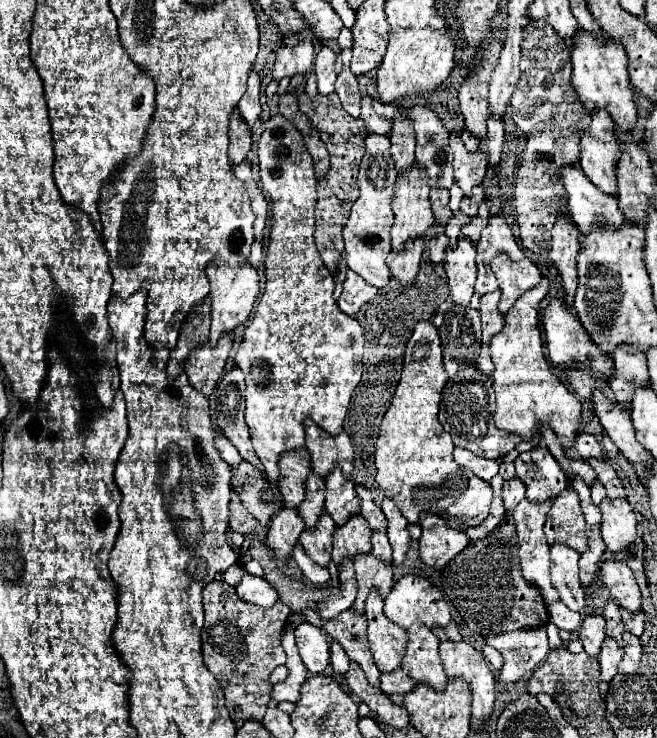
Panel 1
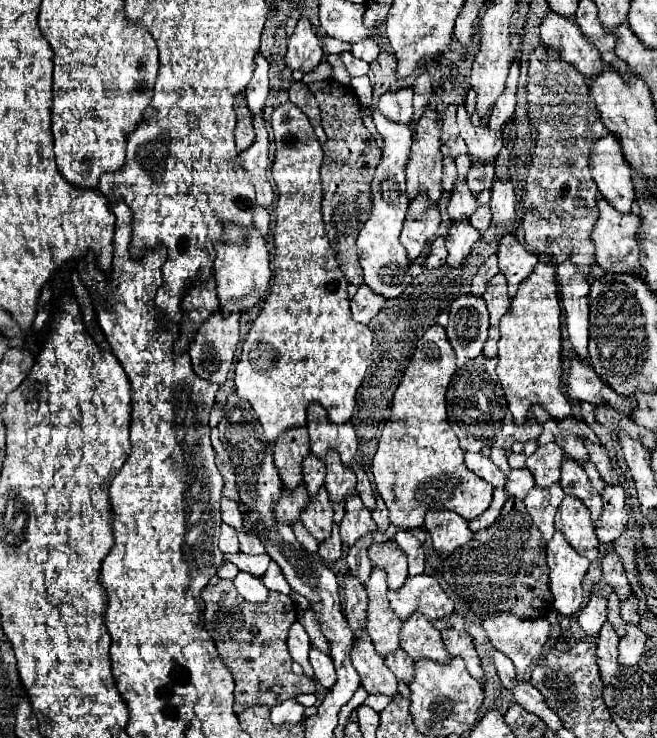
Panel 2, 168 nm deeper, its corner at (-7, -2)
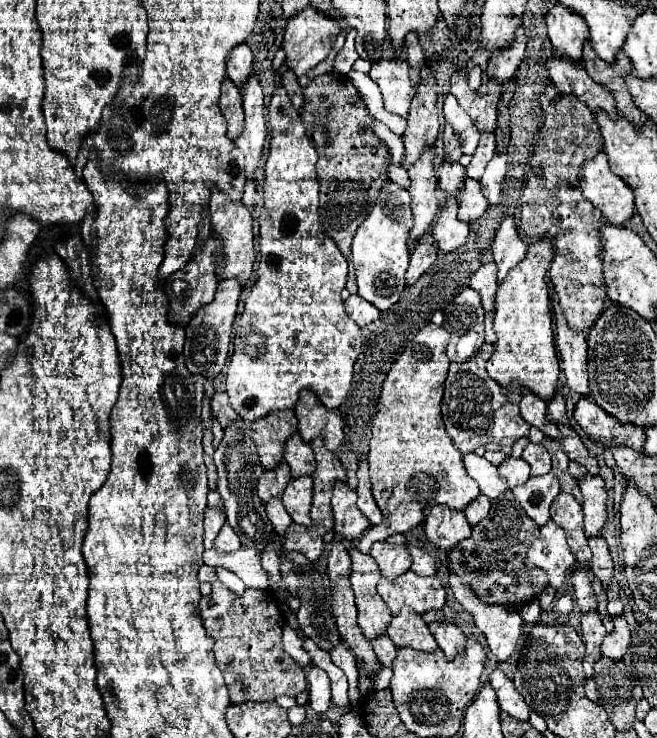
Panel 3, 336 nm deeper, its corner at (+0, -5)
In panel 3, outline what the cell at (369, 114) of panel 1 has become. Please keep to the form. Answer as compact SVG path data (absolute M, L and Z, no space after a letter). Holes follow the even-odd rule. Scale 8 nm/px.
M404 57L382 59L372 65L370 79L380 87L386 111L406 117L414 89L408 79L408 63Z

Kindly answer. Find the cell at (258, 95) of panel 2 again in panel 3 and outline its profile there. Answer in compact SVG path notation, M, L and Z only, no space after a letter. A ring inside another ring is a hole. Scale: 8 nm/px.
M246 43L238 45L238 47L230 53L226 67L228 67L228 77L230 77L230 81L232 81L238 89L242 89L242 87L244 87L244 81L250 79L250 75L254 73L254 71L252 71L252 51L250 51L250 47L248 47Z

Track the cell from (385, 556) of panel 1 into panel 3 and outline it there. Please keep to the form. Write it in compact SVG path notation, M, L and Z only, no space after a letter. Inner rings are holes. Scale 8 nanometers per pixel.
M366 457L360 459L360 467L358 467L358 509L370 519L372 525L378 525L382 521L382 513L372 497L372 491L370 491L370 477L368 477L368 461Z

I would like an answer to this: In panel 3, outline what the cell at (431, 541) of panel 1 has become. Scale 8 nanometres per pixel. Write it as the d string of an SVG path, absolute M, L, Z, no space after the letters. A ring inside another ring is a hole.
M434 505L426 509L424 533L430 543L440 547L442 551L452 549L462 539L470 537L472 527L468 525L464 513L448 509L446 505Z

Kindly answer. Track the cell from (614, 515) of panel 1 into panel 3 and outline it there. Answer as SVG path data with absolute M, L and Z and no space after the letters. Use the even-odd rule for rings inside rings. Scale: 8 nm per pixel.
M586 475L580 481L580 491L584 495L584 523L586 523L586 535L594 537L600 535L604 523L606 523L606 485L602 477Z

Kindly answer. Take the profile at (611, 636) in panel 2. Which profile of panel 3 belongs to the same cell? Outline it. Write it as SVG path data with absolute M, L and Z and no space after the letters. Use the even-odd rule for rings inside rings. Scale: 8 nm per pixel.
M590 611L586 615L582 615L580 619L582 625L582 637L584 637L584 645L586 645L586 657L584 657L584 673L586 677L594 677L594 663L602 657L600 653L600 645L606 637L606 627L602 625L602 619L596 611Z

